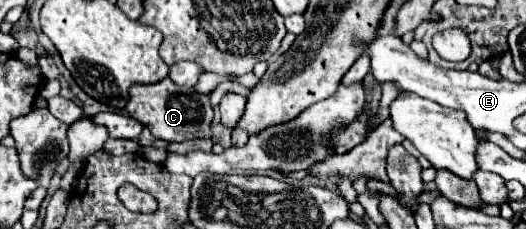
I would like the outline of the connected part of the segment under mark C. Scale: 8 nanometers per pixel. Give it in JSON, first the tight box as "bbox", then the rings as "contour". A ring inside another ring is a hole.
{"bbox":[125,77,213,141],"contour":[[[169,77],[151,85],[131,85],[125,111],[141,121],[151,133],[165,141],[187,141],[197,137],[211,137],[213,109],[207,95],[195,93],[191,87],[177,87]]]}

